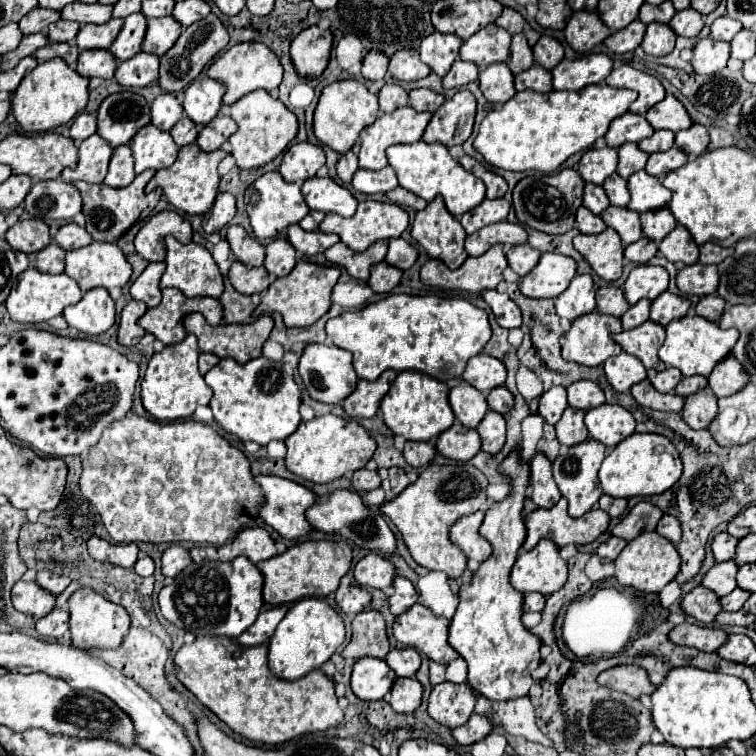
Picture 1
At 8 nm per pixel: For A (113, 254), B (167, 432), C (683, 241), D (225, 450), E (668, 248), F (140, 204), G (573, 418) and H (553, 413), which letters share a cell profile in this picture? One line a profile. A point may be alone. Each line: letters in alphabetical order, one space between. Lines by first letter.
A
B D
C E
F
G
H

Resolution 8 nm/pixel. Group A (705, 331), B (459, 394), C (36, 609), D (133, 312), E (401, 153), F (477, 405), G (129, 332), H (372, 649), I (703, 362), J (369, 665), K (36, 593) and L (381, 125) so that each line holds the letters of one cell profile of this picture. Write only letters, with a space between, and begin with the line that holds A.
A I
B F
C K
D G
E
H
J
L

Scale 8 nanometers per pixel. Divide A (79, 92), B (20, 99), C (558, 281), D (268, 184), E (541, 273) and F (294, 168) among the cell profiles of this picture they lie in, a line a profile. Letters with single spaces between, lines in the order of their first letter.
A B
C E
D
F

